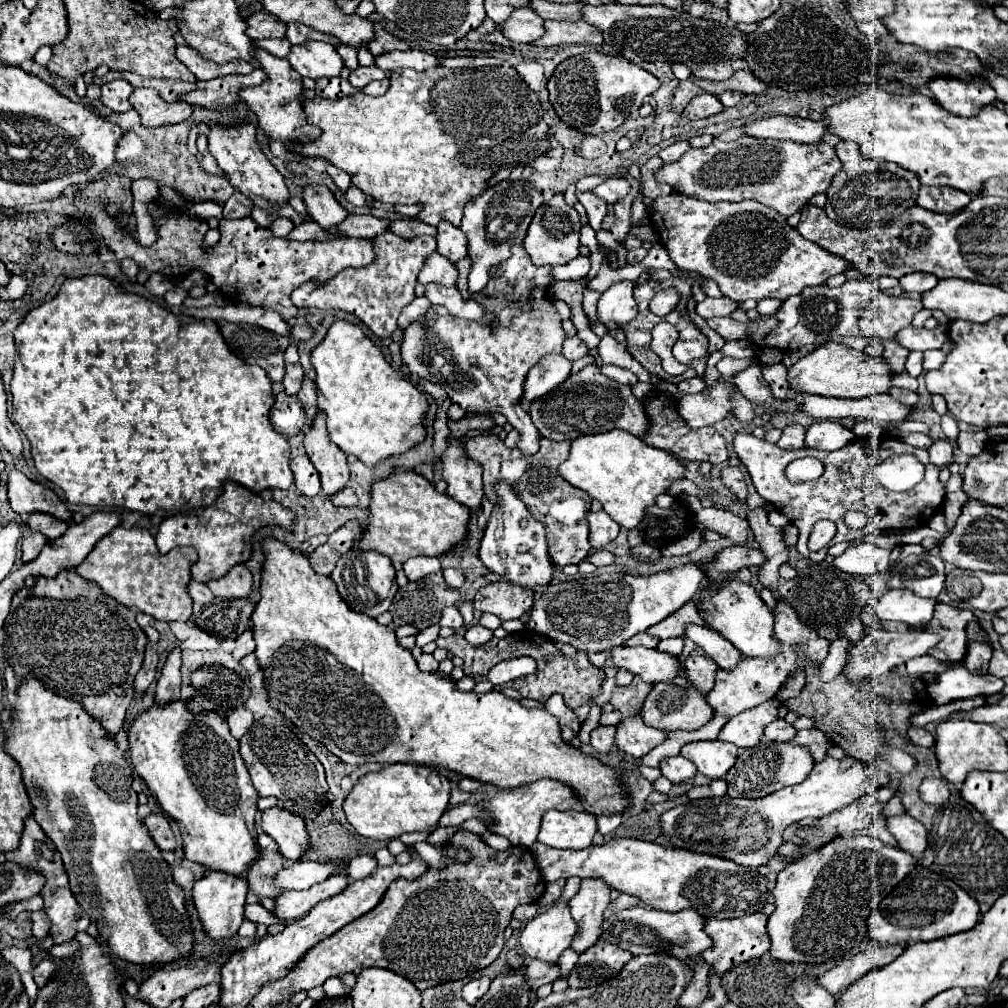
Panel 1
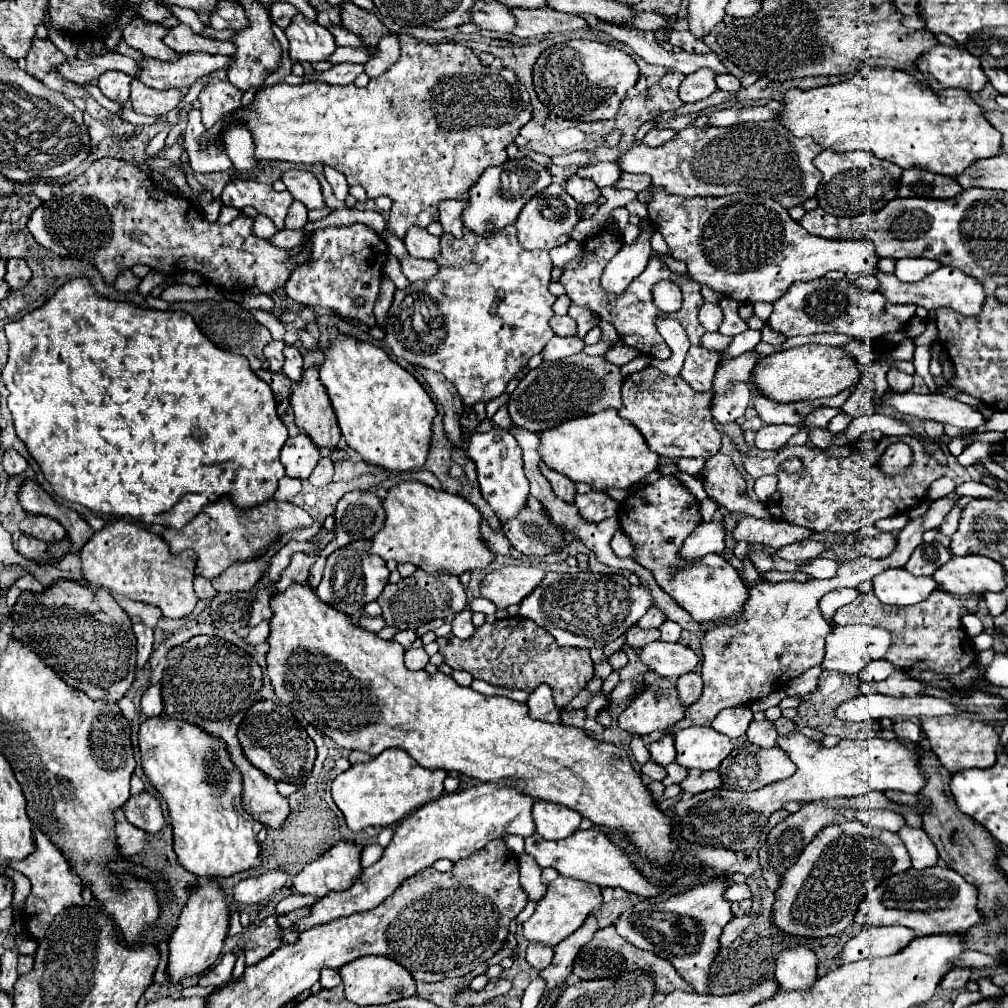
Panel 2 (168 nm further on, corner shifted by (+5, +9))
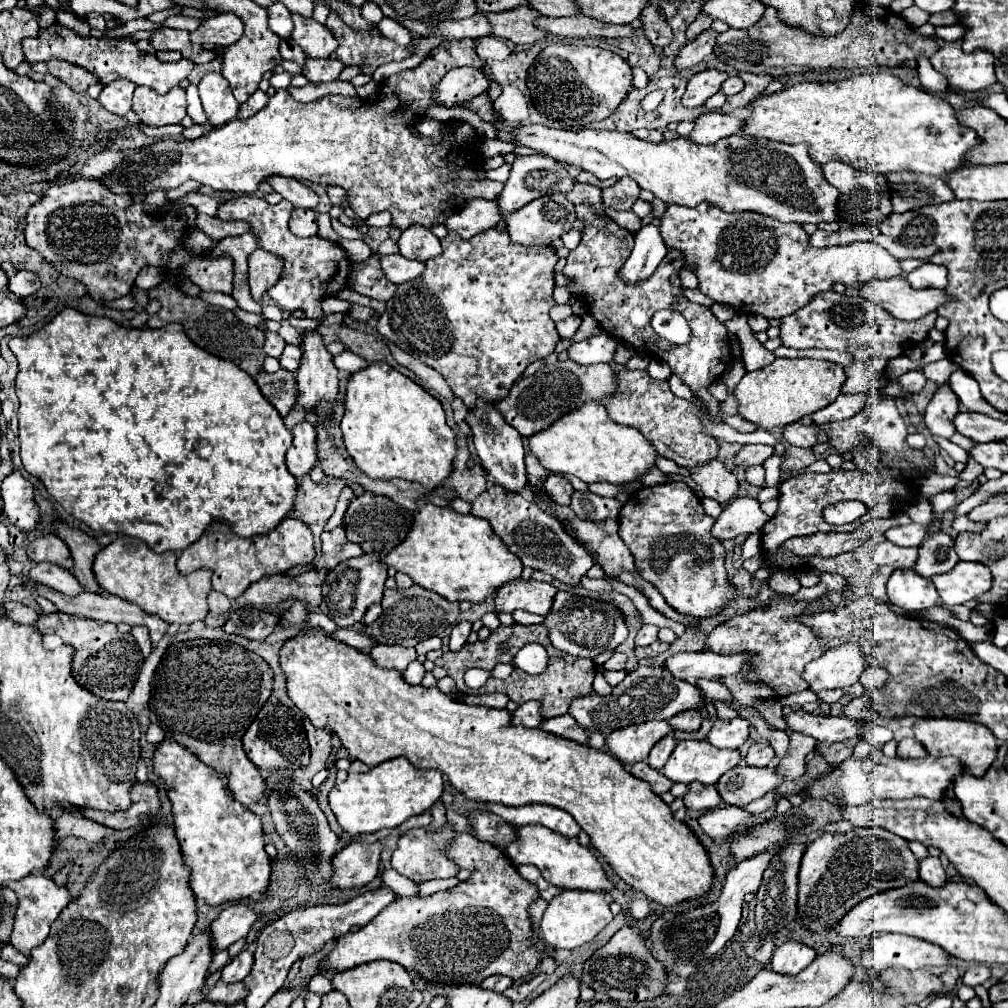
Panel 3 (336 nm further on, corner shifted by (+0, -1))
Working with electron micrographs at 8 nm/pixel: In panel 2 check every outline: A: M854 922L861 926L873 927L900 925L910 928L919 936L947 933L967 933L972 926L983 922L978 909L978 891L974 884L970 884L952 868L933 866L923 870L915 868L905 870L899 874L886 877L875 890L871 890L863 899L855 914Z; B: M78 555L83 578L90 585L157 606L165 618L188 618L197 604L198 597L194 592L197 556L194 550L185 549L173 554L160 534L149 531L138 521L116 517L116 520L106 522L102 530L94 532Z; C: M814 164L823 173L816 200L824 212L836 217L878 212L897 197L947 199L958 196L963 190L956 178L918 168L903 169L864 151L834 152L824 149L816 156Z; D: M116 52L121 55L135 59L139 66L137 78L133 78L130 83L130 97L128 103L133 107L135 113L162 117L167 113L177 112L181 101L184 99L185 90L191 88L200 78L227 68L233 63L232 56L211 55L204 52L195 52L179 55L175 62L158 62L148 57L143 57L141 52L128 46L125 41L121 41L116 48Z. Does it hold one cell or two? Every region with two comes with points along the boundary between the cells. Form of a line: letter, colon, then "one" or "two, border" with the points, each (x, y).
A: one
B: one
C: two, border (904, 169), (900, 176), (900, 183), (897, 186), (898, 196)
D: two, border (137, 79), (155, 89), (175, 88), (184, 90)

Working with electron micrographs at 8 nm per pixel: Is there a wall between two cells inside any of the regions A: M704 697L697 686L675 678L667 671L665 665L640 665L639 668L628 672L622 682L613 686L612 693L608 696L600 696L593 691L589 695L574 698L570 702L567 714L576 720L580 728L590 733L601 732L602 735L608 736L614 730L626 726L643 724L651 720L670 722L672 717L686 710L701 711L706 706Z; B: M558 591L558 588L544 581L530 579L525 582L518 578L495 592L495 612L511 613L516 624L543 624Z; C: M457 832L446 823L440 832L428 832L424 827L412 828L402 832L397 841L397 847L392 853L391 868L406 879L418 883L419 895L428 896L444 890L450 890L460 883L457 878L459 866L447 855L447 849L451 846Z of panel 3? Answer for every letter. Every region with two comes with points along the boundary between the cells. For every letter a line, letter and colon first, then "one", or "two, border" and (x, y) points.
A: one
B: two, border (511, 613), (516, 609), (523, 609), (544, 617)
C: two, border (455, 876), (434, 878), (418, 884)

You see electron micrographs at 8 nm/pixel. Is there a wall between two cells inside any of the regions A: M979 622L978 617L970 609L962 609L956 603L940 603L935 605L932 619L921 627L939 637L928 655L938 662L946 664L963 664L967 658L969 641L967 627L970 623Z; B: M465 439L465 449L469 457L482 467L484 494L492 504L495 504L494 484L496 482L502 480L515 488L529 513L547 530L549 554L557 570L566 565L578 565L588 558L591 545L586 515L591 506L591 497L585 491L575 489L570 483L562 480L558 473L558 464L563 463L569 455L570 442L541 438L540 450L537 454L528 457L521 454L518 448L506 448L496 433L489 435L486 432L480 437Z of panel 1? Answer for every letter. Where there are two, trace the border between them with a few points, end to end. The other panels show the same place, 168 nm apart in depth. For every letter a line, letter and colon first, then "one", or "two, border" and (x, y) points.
A: one
B: one

